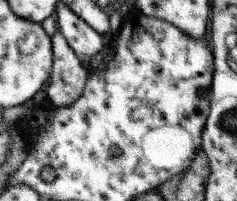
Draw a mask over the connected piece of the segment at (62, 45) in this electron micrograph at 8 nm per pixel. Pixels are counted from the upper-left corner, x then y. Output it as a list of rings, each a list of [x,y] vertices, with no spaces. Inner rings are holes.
[[[57,31],[47,39],[47,44],[51,46],[52,69],[45,99],[56,108],[68,107],[81,96],[89,73]]]

